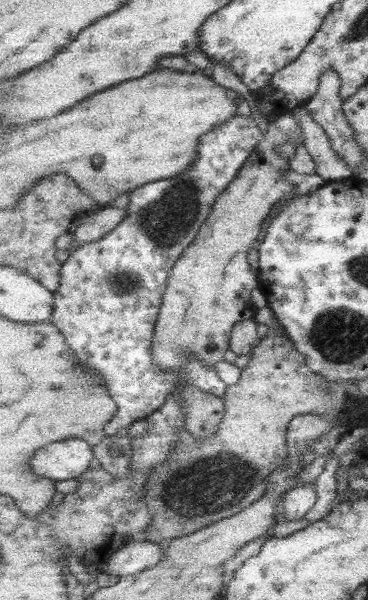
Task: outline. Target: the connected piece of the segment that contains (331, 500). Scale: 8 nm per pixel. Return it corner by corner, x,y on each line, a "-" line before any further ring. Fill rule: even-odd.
332,456
326,464
325,470
317,479
318,499
315,506
305,516
310,523
325,518
332,511
336,500
338,500
335,474
337,474
337,468
339,468
339,462
341,462
340,457

